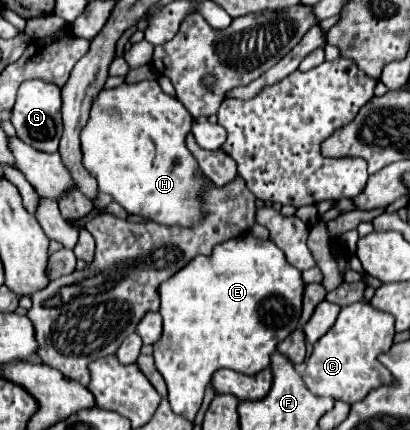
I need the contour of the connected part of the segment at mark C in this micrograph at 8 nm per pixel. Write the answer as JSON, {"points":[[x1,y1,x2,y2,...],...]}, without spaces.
{"points":[[366,302,344,306,336,324,314,344,314,352,306,360,302,372,306,388,316,396,354,404,364,400,370,390,380,388,382,384,394,384,394,376,390,376,390,372,378,362,378,356,390,350,394,334,394,316,376,310]]}

